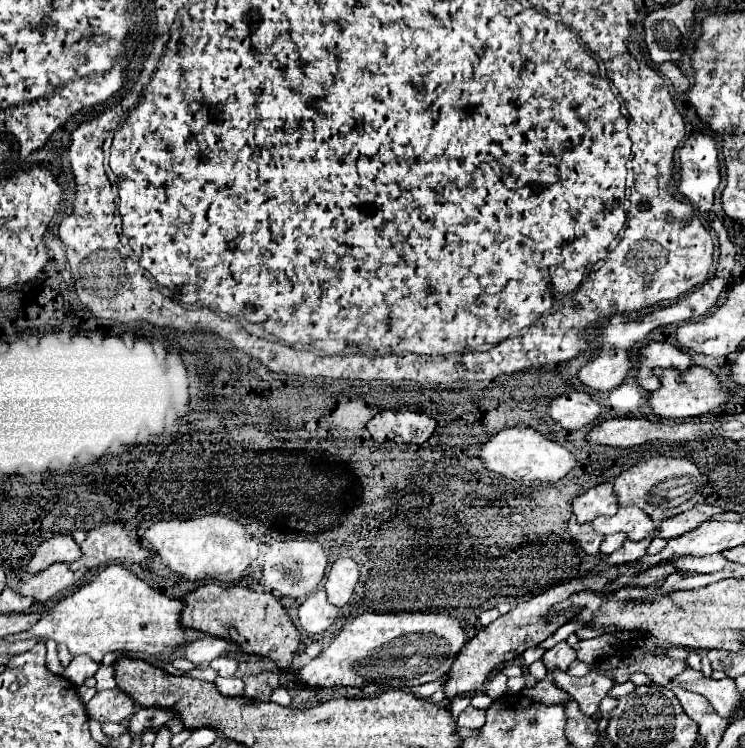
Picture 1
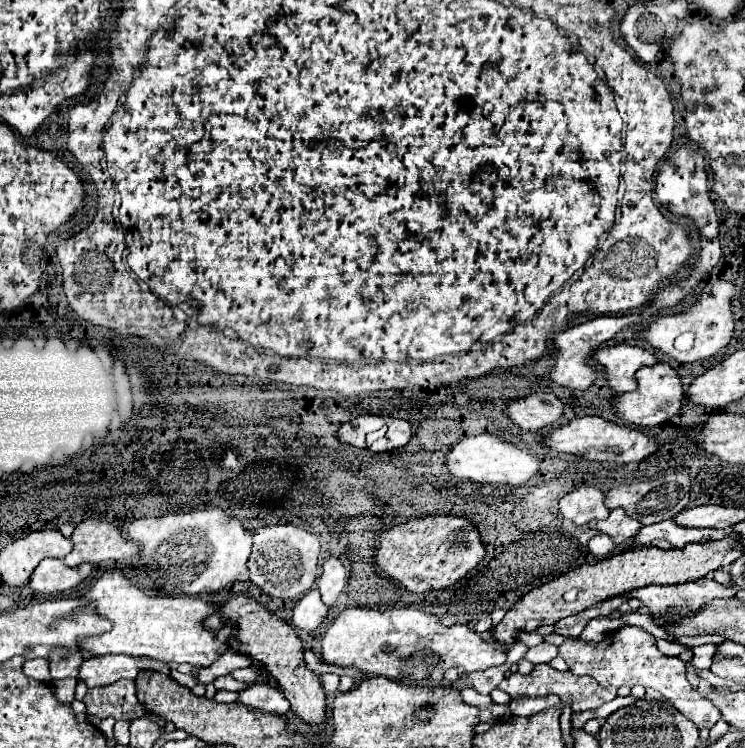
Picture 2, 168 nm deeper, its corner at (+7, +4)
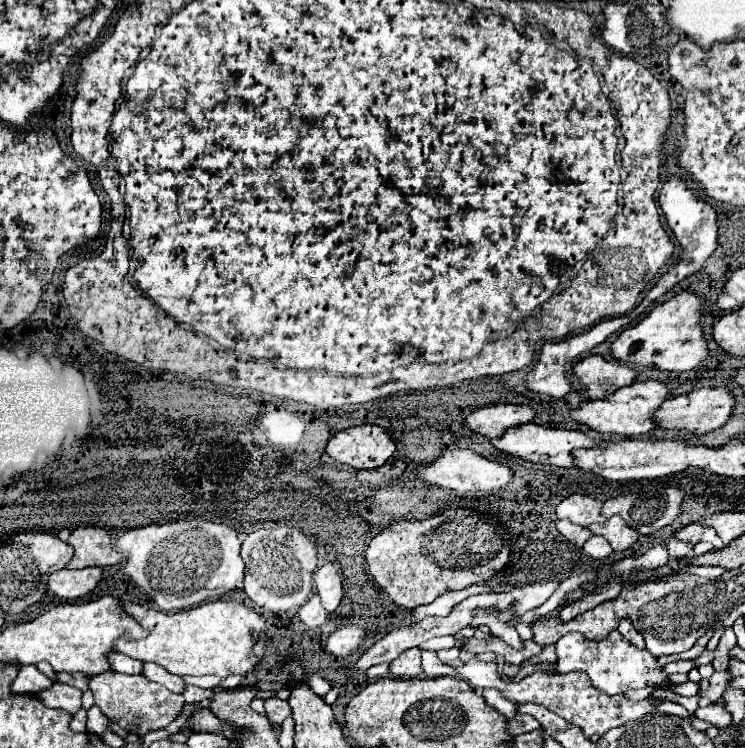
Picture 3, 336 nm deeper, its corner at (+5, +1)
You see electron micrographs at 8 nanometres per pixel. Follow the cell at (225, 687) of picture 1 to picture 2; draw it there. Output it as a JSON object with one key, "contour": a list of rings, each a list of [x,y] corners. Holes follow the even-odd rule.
{"contour":[[[267,684],[251,686],[243,692],[239,692],[237,702],[245,704],[245,706],[251,706],[251,708],[257,708],[257,710],[267,712],[267,714],[285,716],[289,712],[289,702],[285,700],[283,692],[277,690],[277,688],[271,688]]]}

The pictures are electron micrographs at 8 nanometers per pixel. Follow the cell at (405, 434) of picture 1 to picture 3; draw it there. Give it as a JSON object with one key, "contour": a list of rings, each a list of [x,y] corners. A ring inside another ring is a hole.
{"contour":[[[359,425],[333,435],[325,451],[339,463],[357,469],[373,469],[381,467],[395,449],[395,439],[387,429],[379,425]]]}

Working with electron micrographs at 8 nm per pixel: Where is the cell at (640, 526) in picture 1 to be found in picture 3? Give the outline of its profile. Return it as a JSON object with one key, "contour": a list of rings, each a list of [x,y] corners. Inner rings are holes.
{"contour":[[[611,517],[607,523],[603,523],[603,525],[599,525],[599,523],[595,523],[595,525],[591,525],[589,527],[595,535],[603,535],[603,537],[607,537],[609,539],[609,543],[611,543],[611,547],[613,547],[613,551],[625,551],[625,549],[629,549],[637,539],[639,539],[639,533],[635,531],[635,529],[631,529],[621,517]]]}

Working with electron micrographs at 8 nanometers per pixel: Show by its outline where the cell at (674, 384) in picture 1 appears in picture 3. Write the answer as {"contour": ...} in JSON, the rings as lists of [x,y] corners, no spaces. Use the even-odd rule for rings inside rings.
{"contour":[[[647,379],[647,381],[635,381],[627,387],[617,389],[613,395],[597,401],[583,401],[579,409],[571,411],[571,417],[601,431],[601,433],[617,433],[623,437],[629,435],[641,435],[641,433],[651,433],[657,427],[655,421],[655,411],[661,407],[661,403],[669,397],[669,389],[663,381]]]}

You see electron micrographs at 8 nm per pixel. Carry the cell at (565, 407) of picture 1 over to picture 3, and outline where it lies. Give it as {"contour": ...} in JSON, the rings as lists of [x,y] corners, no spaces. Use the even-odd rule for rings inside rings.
{"contour":[[[491,405],[473,411],[465,423],[469,429],[487,435],[489,439],[499,439],[507,429],[531,423],[533,419],[535,411],[529,405]]]}

